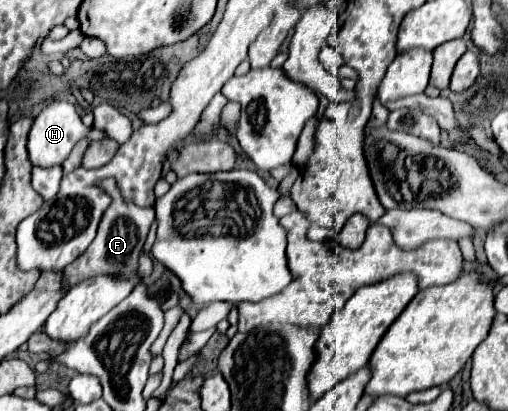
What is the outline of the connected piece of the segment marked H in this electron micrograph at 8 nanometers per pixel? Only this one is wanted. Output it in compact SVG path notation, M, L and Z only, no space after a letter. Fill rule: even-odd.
M52 101L34 119L34 125L30 129L30 135L28 135L30 161L32 161L32 165L40 165L40 167L62 165L62 161L70 155L72 147L84 137L88 137L91 140L100 140L106 138L106 134L103 131L94 129L94 127L86 127L82 123L80 115L76 113L76 107L72 103L68 103L68 101Z

